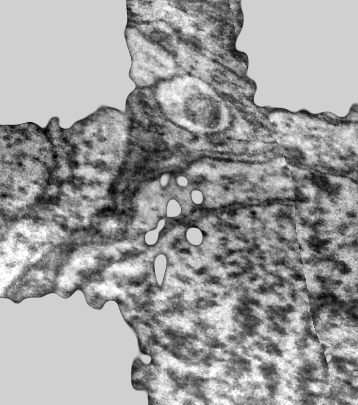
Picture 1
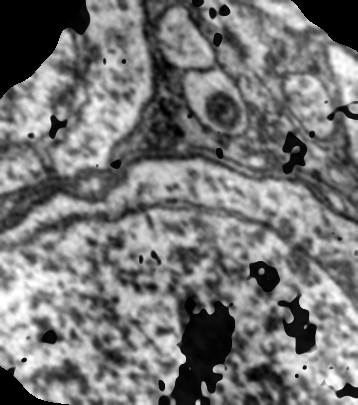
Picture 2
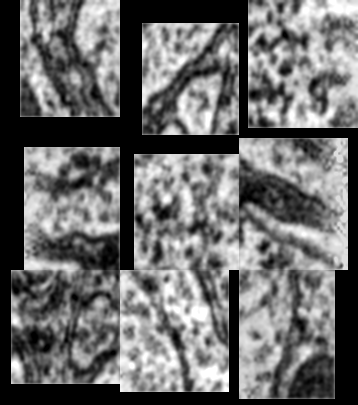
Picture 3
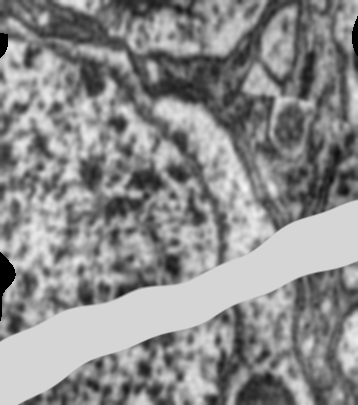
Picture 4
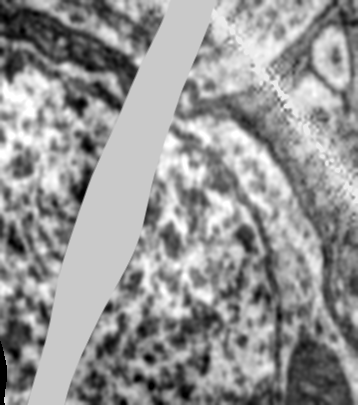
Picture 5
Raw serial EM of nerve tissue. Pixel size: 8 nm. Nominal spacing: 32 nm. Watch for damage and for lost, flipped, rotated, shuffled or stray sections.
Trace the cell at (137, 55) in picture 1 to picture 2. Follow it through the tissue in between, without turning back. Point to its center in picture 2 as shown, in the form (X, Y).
(182, 44)

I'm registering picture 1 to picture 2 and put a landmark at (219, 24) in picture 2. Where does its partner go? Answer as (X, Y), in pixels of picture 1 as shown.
(167, 30)

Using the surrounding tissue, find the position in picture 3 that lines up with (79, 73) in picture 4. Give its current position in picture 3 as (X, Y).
(284, 251)

